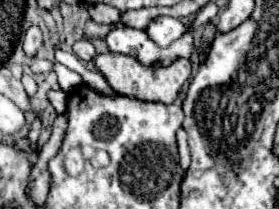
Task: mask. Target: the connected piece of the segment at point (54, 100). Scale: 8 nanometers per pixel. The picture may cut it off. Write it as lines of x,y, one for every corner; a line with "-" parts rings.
50,90
48,99
58,114
62,114
66,110
67,95
62,90

